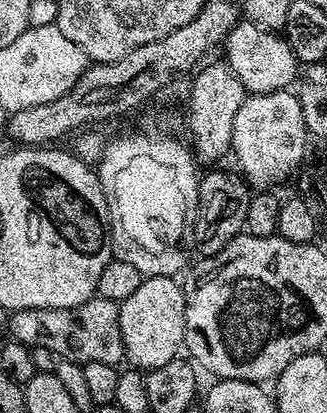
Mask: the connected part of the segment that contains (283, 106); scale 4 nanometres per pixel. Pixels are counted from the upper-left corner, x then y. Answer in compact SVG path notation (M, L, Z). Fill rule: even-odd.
M291 89L265 94L248 94L238 116L234 116L231 157L236 157L239 173L252 188L276 188L304 162L310 135L302 120L302 104Z

